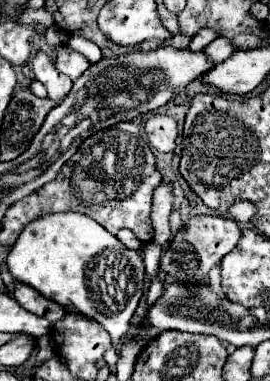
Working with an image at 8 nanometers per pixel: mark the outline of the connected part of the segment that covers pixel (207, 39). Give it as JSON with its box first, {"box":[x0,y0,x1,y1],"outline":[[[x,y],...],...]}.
{"box":[190,29,220,49],"outline":[[[200,29],[200,31],[192,37],[190,49],[204,49],[204,47],[210,45],[216,37],[220,37],[216,31],[212,31],[212,29]]]}

